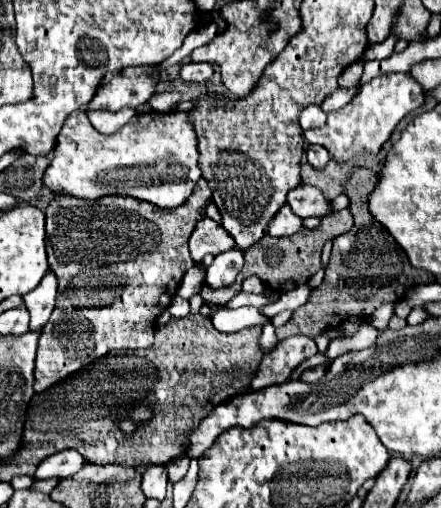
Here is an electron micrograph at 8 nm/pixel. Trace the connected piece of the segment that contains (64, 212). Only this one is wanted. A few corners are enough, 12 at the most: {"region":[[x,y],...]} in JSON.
{"region":[[55,197],[41,393],[151,347],[211,199]]}

